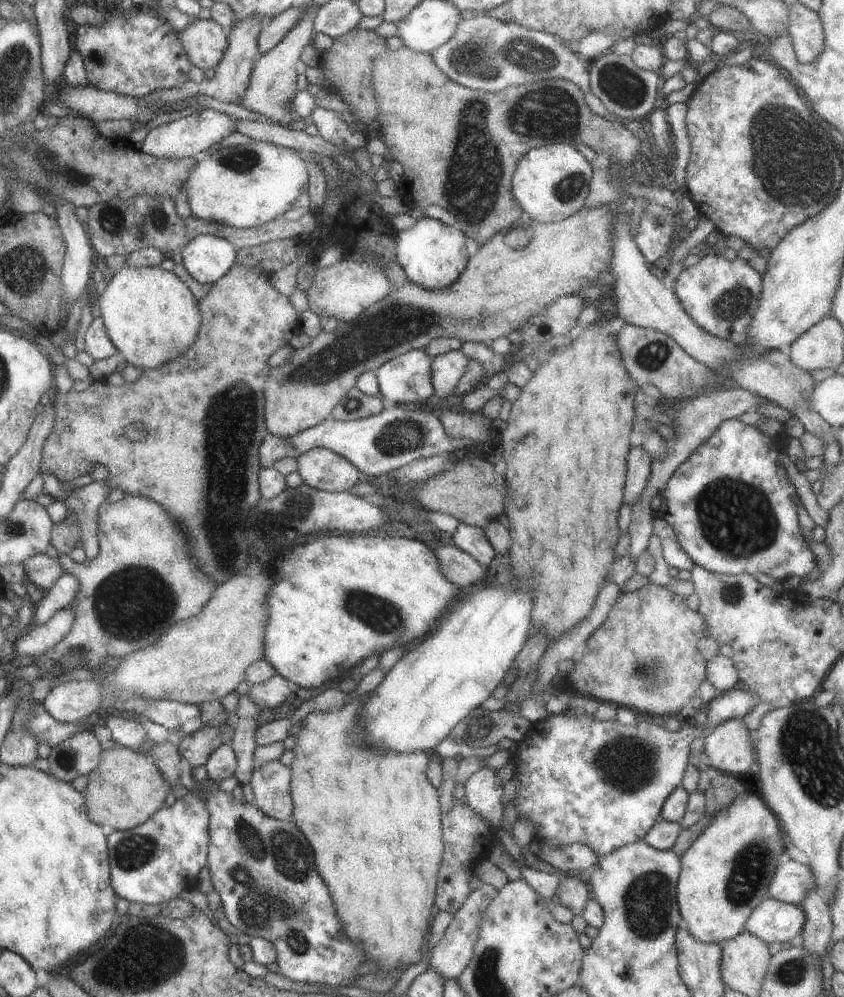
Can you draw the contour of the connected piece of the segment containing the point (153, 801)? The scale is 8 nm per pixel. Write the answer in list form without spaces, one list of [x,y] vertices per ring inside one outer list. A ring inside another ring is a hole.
[[[120,745],[102,752],[100,764],[89,772],[88,785],[83,791],[88,818],[110,831],[132,830],[144,824],[150,816],[166,805],[172,786],[164,780],[150,754]]]

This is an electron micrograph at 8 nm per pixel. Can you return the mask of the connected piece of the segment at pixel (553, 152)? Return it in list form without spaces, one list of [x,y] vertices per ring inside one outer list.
[[[548,144],[524,154],[512,176],[512,192],[524,215],[537,223],[553,223],[578,212],[586,202],[594,172],[582,152],[575,145]]]

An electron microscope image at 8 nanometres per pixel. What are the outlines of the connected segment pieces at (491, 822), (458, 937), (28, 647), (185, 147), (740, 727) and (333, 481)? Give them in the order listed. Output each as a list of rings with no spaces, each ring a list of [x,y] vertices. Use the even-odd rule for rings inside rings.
[[[486,767],[478,769],[464,782],[462,802],[472,808],[488,826],[496,830],[502,820],[504,811],[504,784],[499,785],[498,771]]]
[[[482,883],[474,889],[468,898],[460,906],[460,910],[455,912],[452,922],[445,929],[440,941],[430,952],[428,952],[428,968],[438,970],[438,974],[445,981],[457,980],[458,975],[466,968],[474,952],[474,942],[478,938],[478,926],[480,926],[480,912],[484,910],[489,902],[494,900],[498,889],[489,883]]]
[[[72,606],[60,609],[46,624],[36,626],[29,632],[23,632],[15,641],[14,650],[21,655],[40,655],[70,632],[74,620],[76,620],[76,616],[74,616]]]
[[[204,108],[196,114],[186,116],[186,118],[180,118],[149,130],[144,142],[138,148],[144,154],[150,154],[150,156],[156,158],[197,158],[204,151],[208,151],[212,144],[220,143],[226,136],[236,132],[234,130],[234,120],[236,119],[226,113]]]
[[[742,718],[720,723],[699,743],[706,766],[741,779],[756,761],[755,741]]]
[[[311,448],[297,457],[297,471],[310,488],[325,491],[348,491],[360,478],[360,470],[336,452]]]

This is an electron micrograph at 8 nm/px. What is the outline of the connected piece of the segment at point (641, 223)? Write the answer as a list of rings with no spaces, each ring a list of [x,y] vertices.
[[[648,201],[644,206],[644,212],[638,220],[636,228],[636,248],[642,252],[644,260],[653,266],[656,260],[660,260],[670,248],[677,234],[674,212],[655,201]]]

